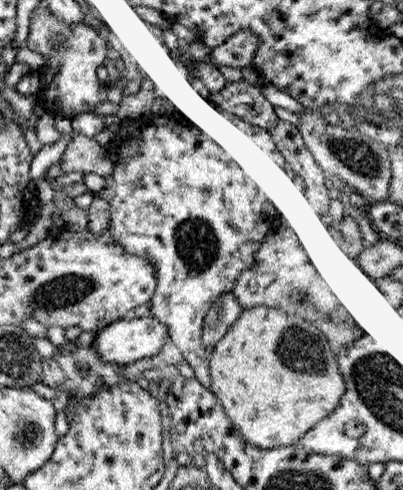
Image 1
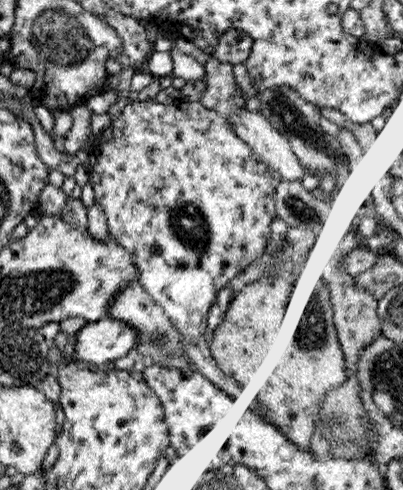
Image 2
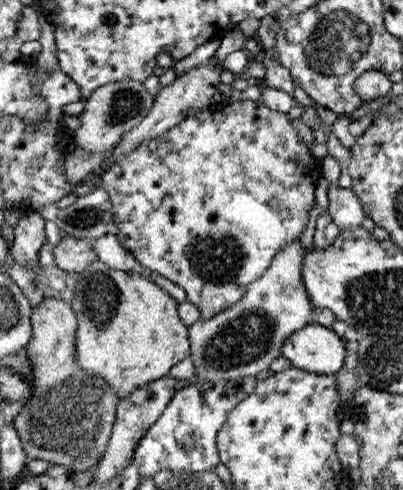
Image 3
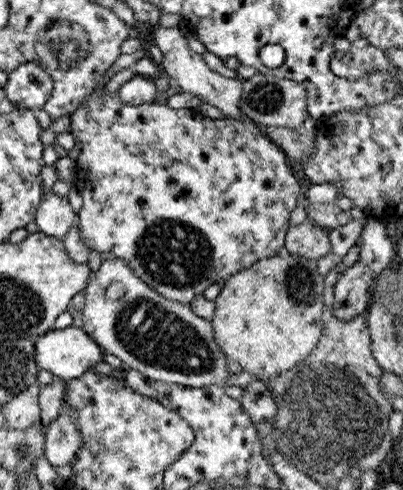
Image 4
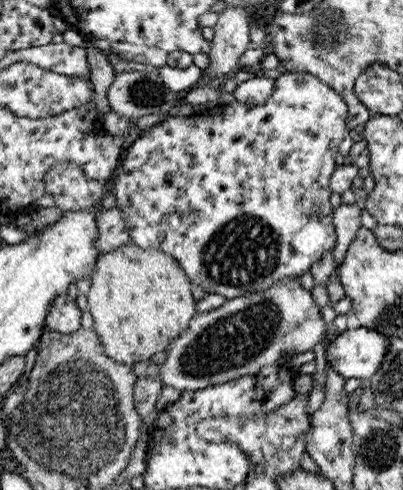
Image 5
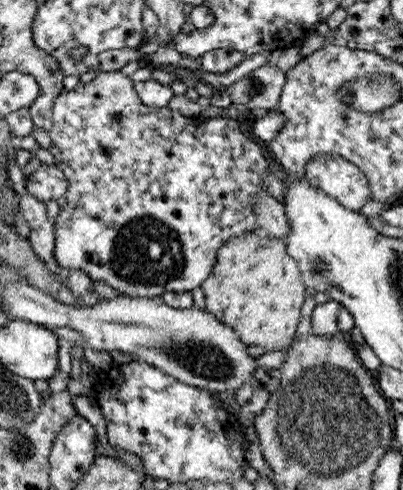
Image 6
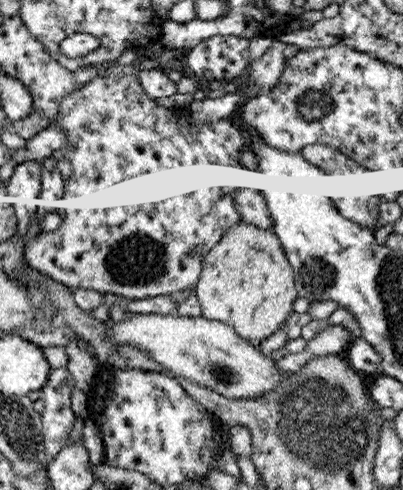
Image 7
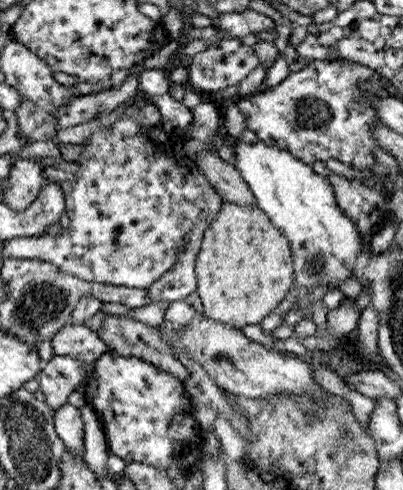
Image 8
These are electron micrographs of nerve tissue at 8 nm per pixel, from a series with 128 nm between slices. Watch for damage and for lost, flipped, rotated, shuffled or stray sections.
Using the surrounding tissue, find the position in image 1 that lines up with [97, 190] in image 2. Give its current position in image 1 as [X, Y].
[92, 205]

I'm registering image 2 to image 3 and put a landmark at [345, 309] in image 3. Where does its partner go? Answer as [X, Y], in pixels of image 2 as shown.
[53, 307]

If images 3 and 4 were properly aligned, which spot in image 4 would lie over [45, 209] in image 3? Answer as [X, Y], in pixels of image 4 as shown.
[357, 209]

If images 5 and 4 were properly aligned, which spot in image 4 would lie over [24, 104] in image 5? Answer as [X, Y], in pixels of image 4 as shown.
[378, 104]

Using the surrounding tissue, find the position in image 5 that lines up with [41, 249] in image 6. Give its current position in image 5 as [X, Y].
[361, 249]

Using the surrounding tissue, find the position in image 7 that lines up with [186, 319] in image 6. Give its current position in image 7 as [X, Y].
[186, 323]

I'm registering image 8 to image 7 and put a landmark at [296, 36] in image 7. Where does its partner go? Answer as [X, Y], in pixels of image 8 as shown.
[296, 43]

